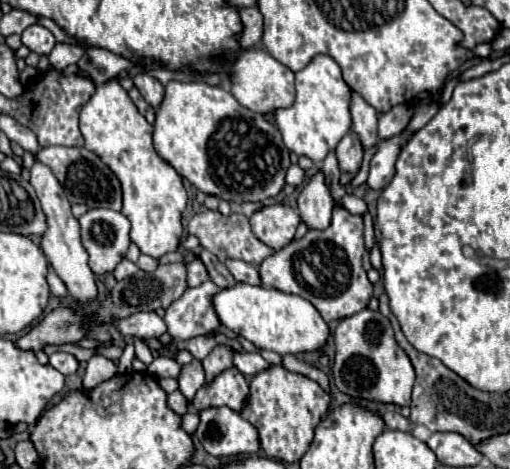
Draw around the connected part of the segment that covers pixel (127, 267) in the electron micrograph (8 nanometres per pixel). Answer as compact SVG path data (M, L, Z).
M124 258L124 260L116 266L116 270L114 270L114 278L116 278L116 280L124 280L124 278L134 276L138 270L140 270L140 268L138 268L134 262L130 262L130 260Z

